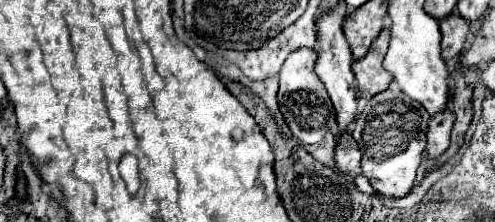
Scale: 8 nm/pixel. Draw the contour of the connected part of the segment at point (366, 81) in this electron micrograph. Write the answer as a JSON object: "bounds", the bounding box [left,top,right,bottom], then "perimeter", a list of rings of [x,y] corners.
{"bounds":[352,28,392,96],"perimeter":[[[384,28],[378,34],[378,38],[372,42],[368,54],[352,64],[352,72],[356,74],[356,82],[358,82],[360,92],[370,92],[374,96],[378,92],[384,92],[390,86],[392,74],[382,68],[388,40],[390,40],[390,30]]]}

